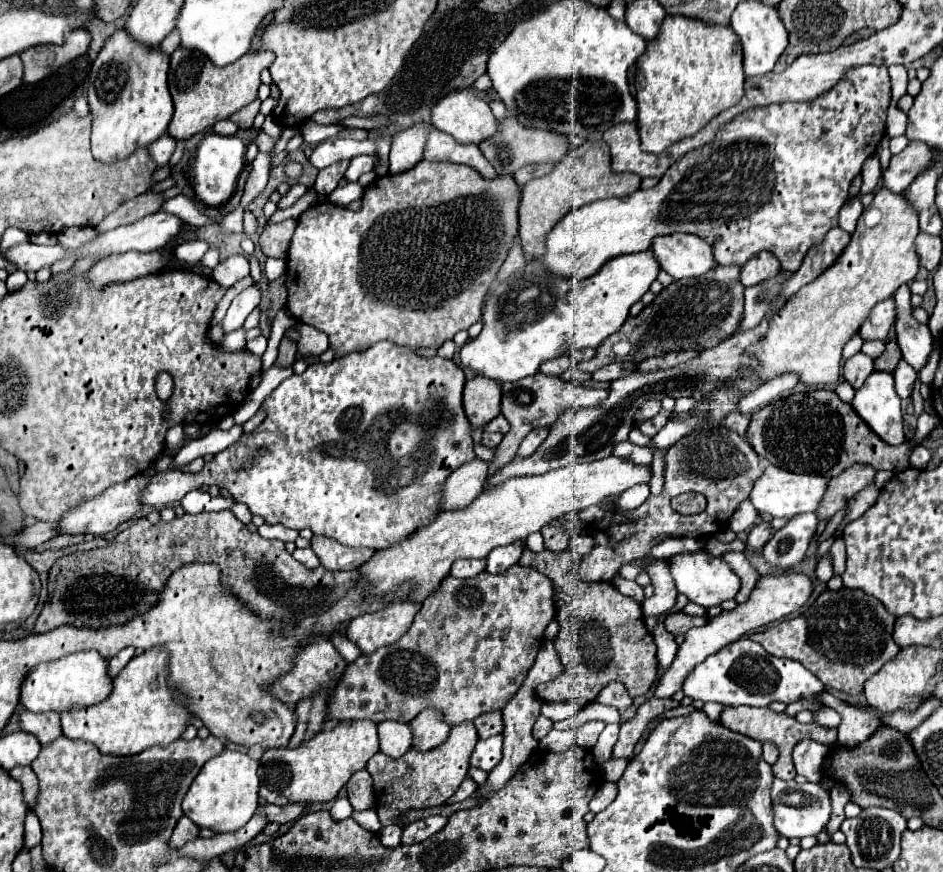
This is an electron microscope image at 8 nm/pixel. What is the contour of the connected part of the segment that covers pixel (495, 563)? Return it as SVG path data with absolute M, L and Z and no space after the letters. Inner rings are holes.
M516 541L516 543L510 543L510 545L502 545L502 547L496 547L490 551L488 555L488 567L486 571L490 573L504 573L508 567L516 565L522 551L526 549L524 541Z

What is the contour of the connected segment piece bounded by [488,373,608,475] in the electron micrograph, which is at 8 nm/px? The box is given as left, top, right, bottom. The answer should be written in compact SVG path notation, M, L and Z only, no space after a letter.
M544 373L524 377L518 383L500 383L500 385L502 385L502 415L508 419L508 423L512 427L510 427L508 435L504 435L502 443L496 447L496 459L490 463L488 475L492 475L494 469L506 465L508 459L512 459L516 455L520 441L524 439L524 435L530 433L530 429L534 429L534 427L552 427L556 423L556 419L566 409L594 407L600 401L604 401L606 395L608 395L604 389L582 387L582 385L568 383L568 381L562 381L560 377L550 377L550 375L544 375Z

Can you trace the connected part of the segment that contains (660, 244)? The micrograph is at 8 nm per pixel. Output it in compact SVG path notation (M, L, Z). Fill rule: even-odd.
M690 233L658 237L650 245L650 251L658 259L660 269L664 269L674 279L700 277L716 265L712 247L698 235Z

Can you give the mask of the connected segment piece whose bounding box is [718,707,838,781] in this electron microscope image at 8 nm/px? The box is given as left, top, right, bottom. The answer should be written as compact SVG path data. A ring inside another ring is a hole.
M724 707L722 713L720 713L720 719L718 719L724 727L728 727L730 731L736 731L736 733L742 733L742 735L748 735L752 739L758 739L758 741L772 741L778 745L780 749L780 757L778 761L772 765L772 771L778 779L794 779L796 775L796 769L794 769L794 763L792 763L792 747L808 737L808 739L814 739L814 741L822 741L822 745L832 745L836 743L836 729L826 729L826 727L818 727L816 723L812 725L802 725L798 723L794 717L786 715L786 713L776 713L772 711L770 707Z

